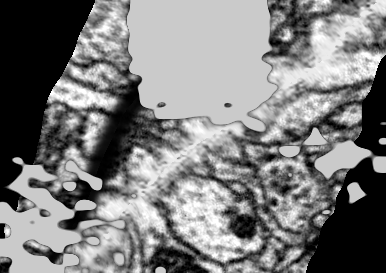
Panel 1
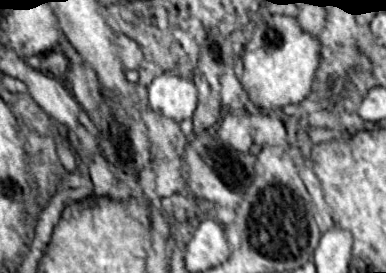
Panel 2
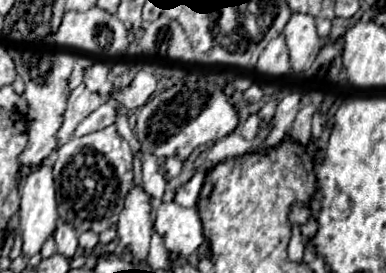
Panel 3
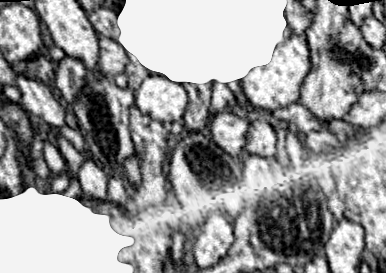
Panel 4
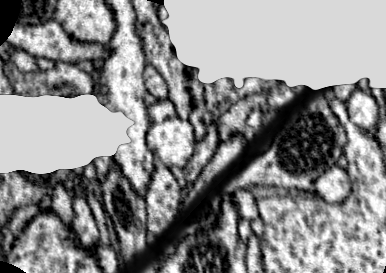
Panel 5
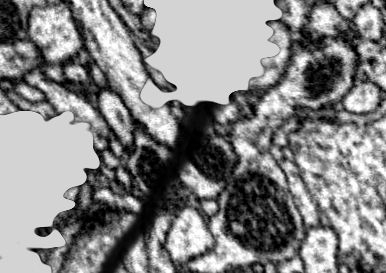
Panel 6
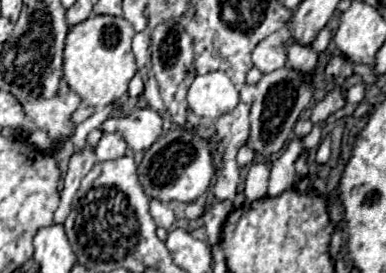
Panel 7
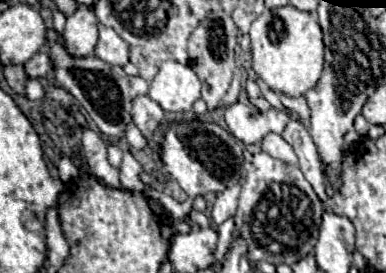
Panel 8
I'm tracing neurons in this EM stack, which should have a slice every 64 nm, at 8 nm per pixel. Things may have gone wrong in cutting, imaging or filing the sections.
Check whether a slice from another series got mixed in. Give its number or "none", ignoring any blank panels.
none

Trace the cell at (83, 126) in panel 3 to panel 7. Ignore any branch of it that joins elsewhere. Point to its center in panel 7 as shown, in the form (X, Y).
(111, 147)

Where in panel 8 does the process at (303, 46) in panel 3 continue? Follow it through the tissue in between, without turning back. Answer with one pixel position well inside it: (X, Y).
(81, 32)

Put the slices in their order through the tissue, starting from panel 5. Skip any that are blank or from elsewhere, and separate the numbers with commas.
5, 1, 6, 2, 4, 7, 8, 3

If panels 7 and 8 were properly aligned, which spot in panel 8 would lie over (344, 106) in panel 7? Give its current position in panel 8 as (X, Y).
(41, 103)

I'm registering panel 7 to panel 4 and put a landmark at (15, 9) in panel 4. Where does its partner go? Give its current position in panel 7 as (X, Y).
(359, 7)

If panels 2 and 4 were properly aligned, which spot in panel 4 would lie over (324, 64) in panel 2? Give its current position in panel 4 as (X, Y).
(313, 69)

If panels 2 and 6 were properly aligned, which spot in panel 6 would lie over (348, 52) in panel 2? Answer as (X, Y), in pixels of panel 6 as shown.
(332, 43)

